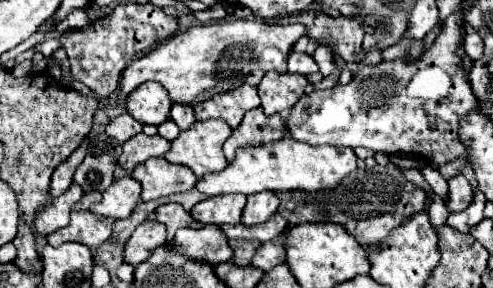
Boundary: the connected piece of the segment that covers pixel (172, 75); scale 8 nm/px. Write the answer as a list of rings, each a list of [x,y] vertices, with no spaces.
[[[229,19],[209,25],[189,27],[185,33],[177,33],[167,43],[157,45],[147,55],[129,65],[119,79],[117,103],[125,101],[133,89],[145,81],[161,83],[173,103],[197,105],[213,95],[227,93],[243,83],[257,87],[265,73],[287,71],[287,55],[291,45],[305,35],[303,25],[267,25],[253,19]]]

